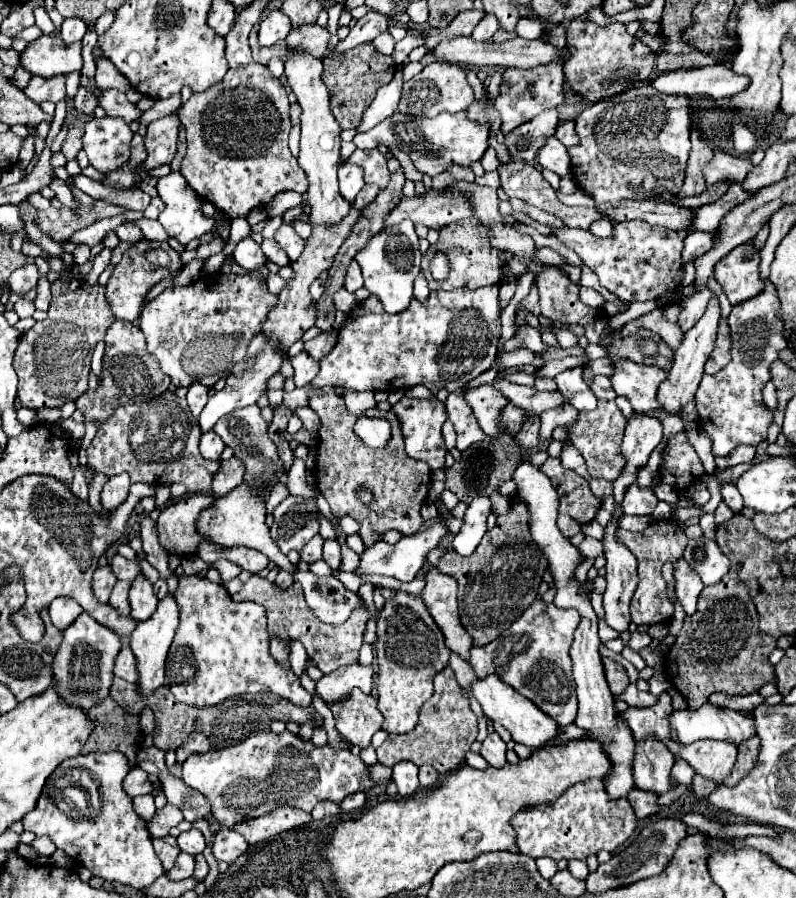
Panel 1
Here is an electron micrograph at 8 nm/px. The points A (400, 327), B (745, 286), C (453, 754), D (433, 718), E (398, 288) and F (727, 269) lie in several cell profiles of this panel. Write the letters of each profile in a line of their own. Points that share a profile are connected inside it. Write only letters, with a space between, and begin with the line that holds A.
A
B F
C D
E

